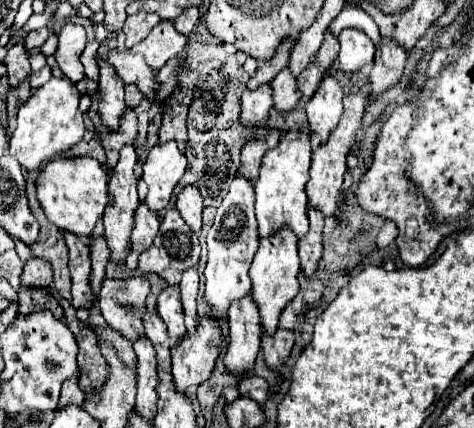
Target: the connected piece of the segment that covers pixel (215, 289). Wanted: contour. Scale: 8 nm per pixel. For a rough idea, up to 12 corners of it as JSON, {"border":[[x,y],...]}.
{"border":[[236,172],[206,236],[206,300],[250,292],[254,186]]}

